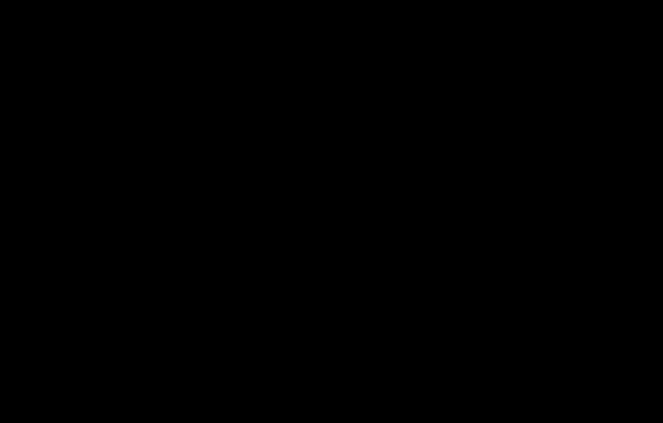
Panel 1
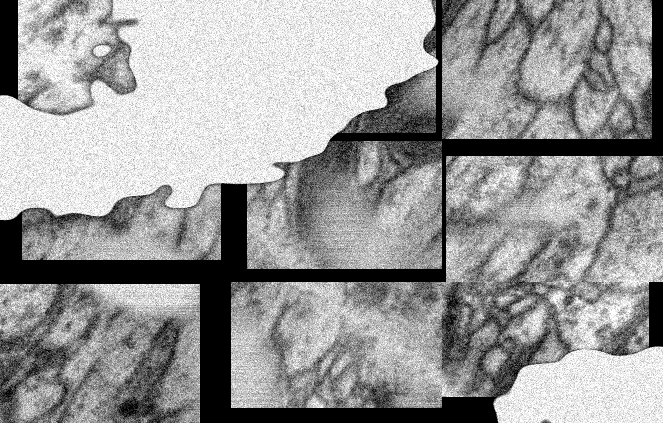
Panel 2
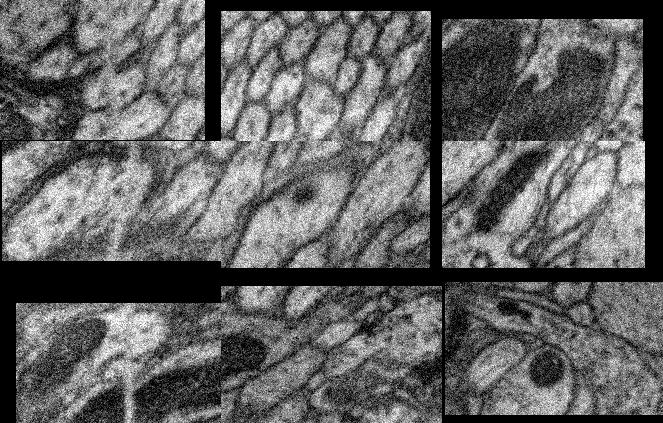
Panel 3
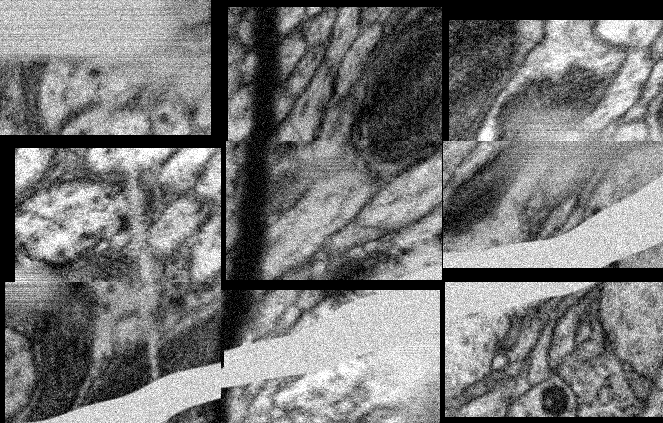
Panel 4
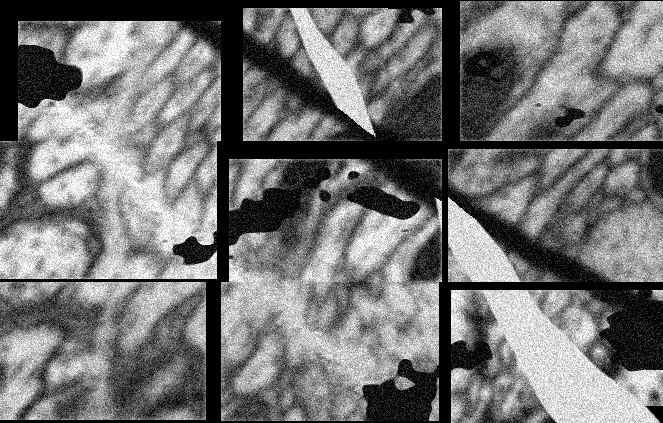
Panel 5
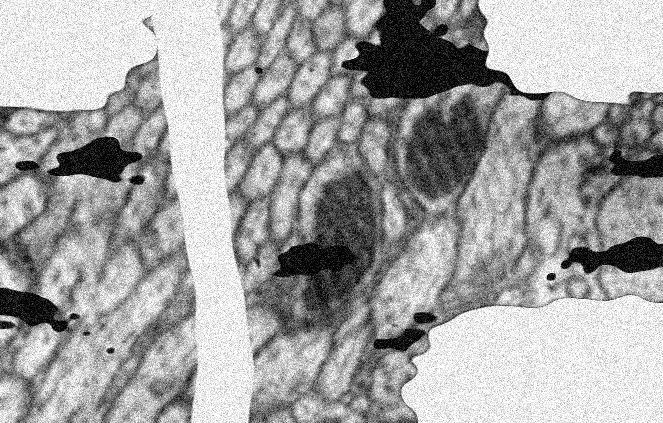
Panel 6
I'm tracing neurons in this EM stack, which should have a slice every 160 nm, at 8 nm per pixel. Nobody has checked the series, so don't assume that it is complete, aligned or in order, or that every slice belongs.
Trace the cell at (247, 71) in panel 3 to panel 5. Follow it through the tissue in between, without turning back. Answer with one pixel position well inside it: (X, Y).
(171, 143)

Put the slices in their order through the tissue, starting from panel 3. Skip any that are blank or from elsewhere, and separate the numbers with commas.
3, 4, 5, 2, 6

